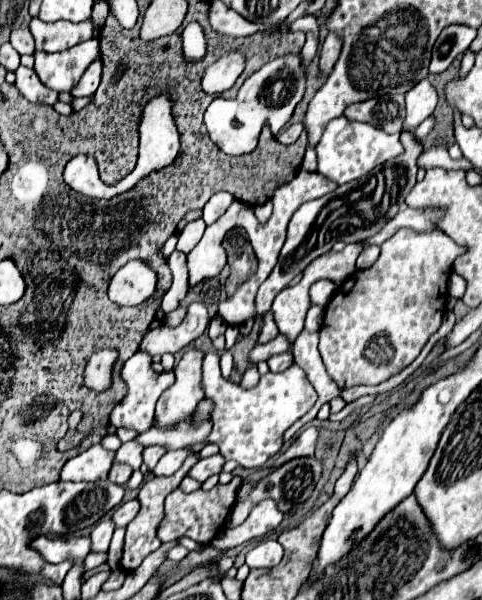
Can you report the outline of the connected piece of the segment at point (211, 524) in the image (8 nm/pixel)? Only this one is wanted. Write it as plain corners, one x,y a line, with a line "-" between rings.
233,476
229,484
217,484
211,490
195,490
191,494
181,492
179,488
173,490
165,500
165,516
161,520
161,528
157,530
157,536
161,542
171,542
179,536
189,536
199,544
209,544
225,526
229,516
229,500
237,498
237,490
241,486
243,478

